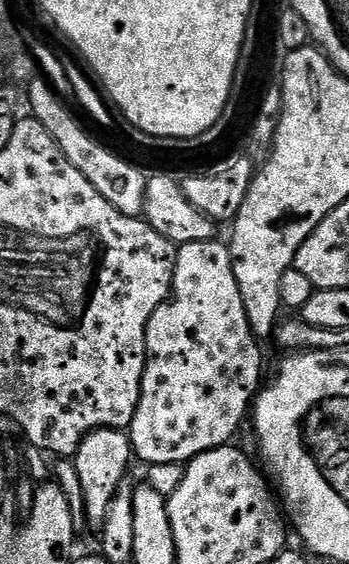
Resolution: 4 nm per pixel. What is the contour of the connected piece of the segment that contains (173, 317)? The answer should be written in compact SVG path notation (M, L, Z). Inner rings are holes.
M215 240L213 242L197 242L196 244L184 244L177 247L178 255L174 265L174 279L170 285L170 296L166 301L152 312L152 320L148 320L146 329L146 371L142 377L142 387L140 388L140 400L136 412L132 416L128 433L130 435L130 449L133 457L142 462L147 462L150 466L174 466L185 464L190 459L200 456L209 450L215 450L227 445L230 438L238 430L238 425L242 421L247 421L248 411L260 389L262 378L262 350L259 339L254 337L248 318L244 312L244 302L240 296L240 286L236 284L236 276L232 272L232 255L230 255L229 245L225 241Z

